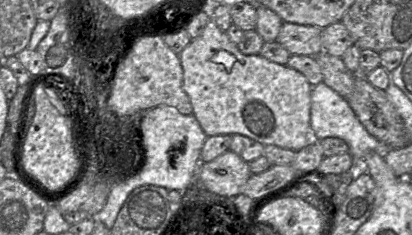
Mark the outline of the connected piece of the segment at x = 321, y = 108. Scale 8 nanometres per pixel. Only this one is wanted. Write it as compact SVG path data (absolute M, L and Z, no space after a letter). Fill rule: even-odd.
M323 81L318 83L318 84L316 84L315 86L312 86L311 105L310 105L310 126L311 126L312 130L314 131L314 134L317 137L318 140L324 139L326 137L337 137L337 138L341 138L342 140L344 140L346 142L348 144L348 147L349 147L349 153L354 158L354 170L356 172L362 170L363 158L364 158L364 156L367 153L369 153L369 152L383 152L384 153L384 151L386 151L387 149L394 149L394 148L387 148L387 147L385 147L378 139L376 139L374 136L369 134L369 132L365 129L363 124L359 121L359 119L355 115L354 111L350 107L350 105L347 102L347 100L344 97L342 97L341 95L339 95L336 91L334 91L333 89L328 87Z

